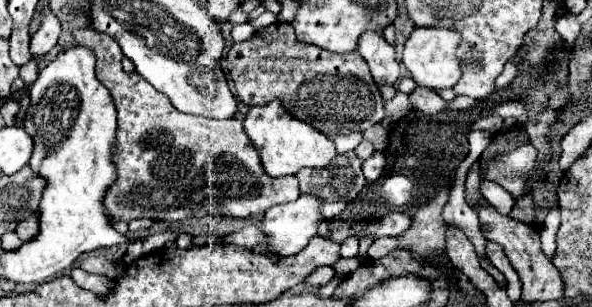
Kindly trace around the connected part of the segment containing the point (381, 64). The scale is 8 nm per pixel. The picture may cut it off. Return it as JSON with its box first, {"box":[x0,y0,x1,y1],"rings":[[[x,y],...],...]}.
{"box":[357,32,399,86],"rings":[[[365,32],[359,38],[357,52],[371,68],[371,76],[377,86],[389,84],[393,86],[399,80],[399,64],[395,60],[395,48],[385,42],[385,38],[377,32]]]}

